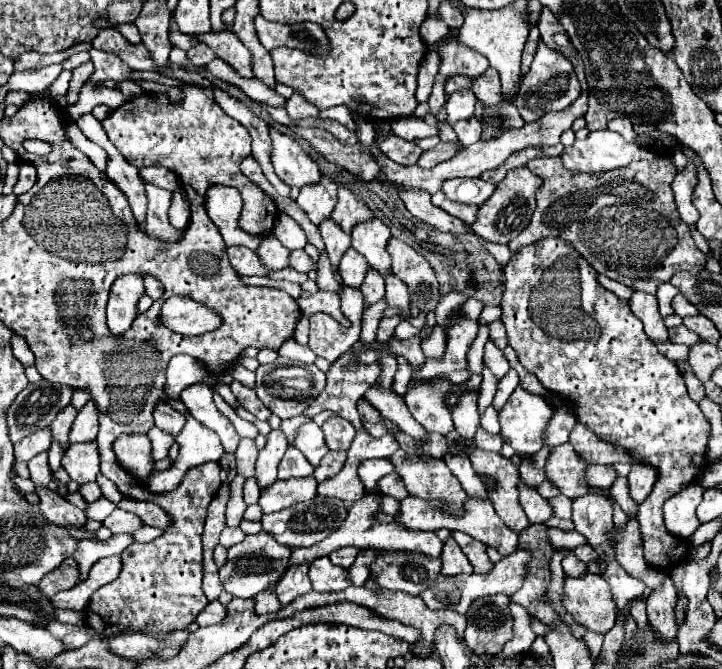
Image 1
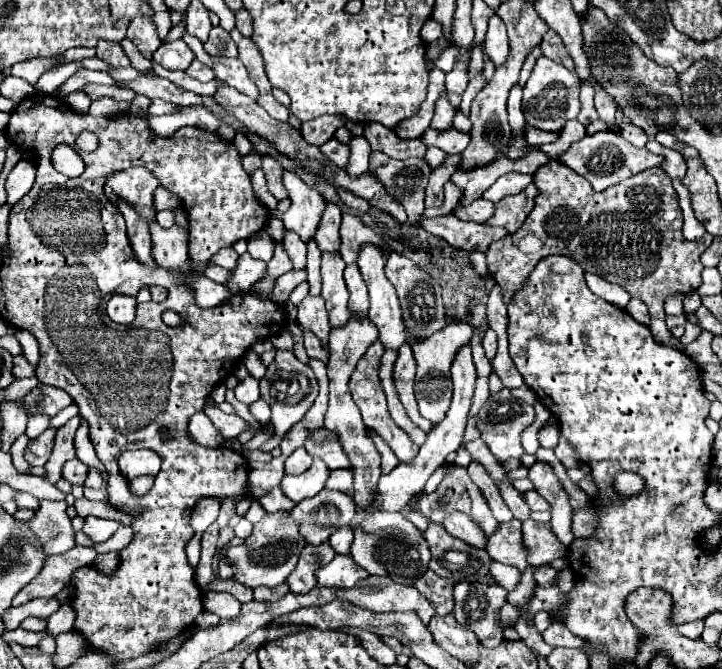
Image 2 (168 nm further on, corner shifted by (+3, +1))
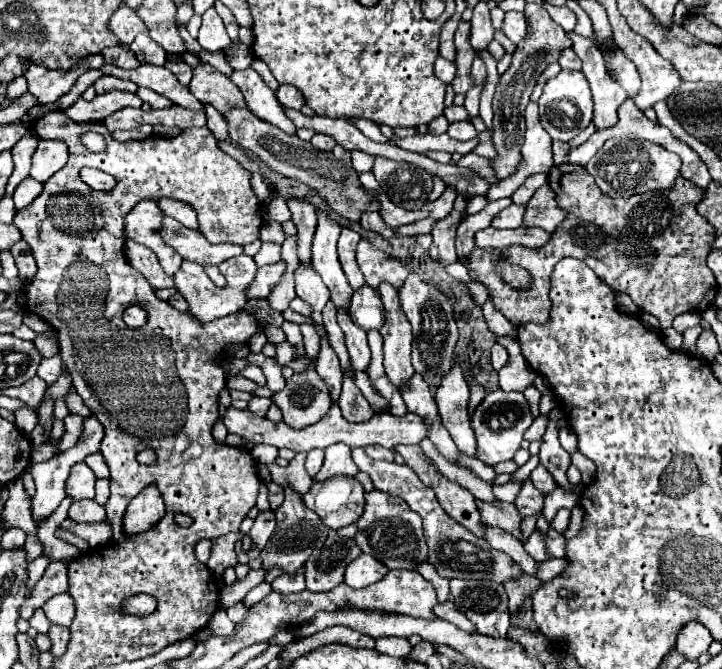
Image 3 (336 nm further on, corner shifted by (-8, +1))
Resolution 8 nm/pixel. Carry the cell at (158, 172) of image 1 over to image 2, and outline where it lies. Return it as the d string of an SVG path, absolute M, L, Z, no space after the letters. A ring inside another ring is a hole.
M135 167L129 171L119 171L115 175L109 175L107 185L133 209L141 215L143 221L153 223L155 211L153 211L153 195L159 187L159 181L153 173L149 173L143 167Z

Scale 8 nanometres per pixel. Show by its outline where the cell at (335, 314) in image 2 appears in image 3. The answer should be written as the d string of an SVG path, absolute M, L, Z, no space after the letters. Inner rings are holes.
M338 309L338 325L346 335L346 347L350 353L350 361L356 371L364 371L370 363L370 347L366 341L366 331L356 327L348 309Z

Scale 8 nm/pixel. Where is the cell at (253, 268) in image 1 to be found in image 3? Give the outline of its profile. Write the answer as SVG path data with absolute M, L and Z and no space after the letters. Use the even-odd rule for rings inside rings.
M166 217L162 227L164 241L174 247L184 259L192 259L198 263L214 263L220 265L222 261L236 257L242 253L240 245L212 245L208 243L198 231L186 229L180 221Z

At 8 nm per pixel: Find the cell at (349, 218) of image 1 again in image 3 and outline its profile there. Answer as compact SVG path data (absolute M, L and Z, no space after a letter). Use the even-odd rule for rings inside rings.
M362 237L358 243L356 259L358 259L360 271L364 273L366 283L372 289L378 289L382 281L390 281L398 289L400 283L404 283L404 279L410 273L410 269L406 269L406 265L402 263L402 259L386 255L382 249L374 247L366 237Z

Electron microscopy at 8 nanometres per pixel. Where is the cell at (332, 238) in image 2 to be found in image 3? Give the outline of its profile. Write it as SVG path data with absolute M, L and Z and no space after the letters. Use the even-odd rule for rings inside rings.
M342 227L340 239L338 239L338 257L342 263L342 269L350 281L352 289L360 289L360 285L364 285L364 275L358 269L356 263L356 245L360 241L360 235L348 227Z

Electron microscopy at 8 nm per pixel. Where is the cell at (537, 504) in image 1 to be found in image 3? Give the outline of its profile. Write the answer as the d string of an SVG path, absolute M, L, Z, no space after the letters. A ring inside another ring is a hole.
M454 363L450 373L446 373L436 389L436 405L438 413L442 417L444 427L450 431L456 447L468 455L468 457L478 457L478 445L476 445L476 435L470 427L470 419L466 413L468 405L468 383L462 373L460 363Z

